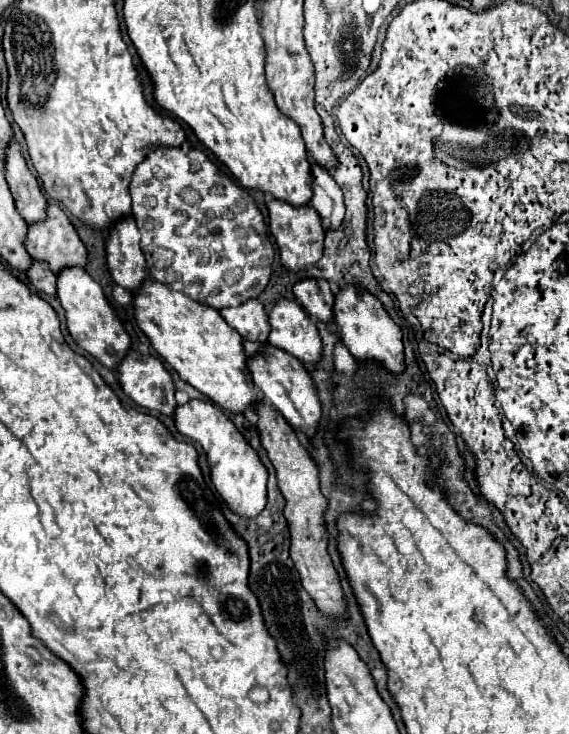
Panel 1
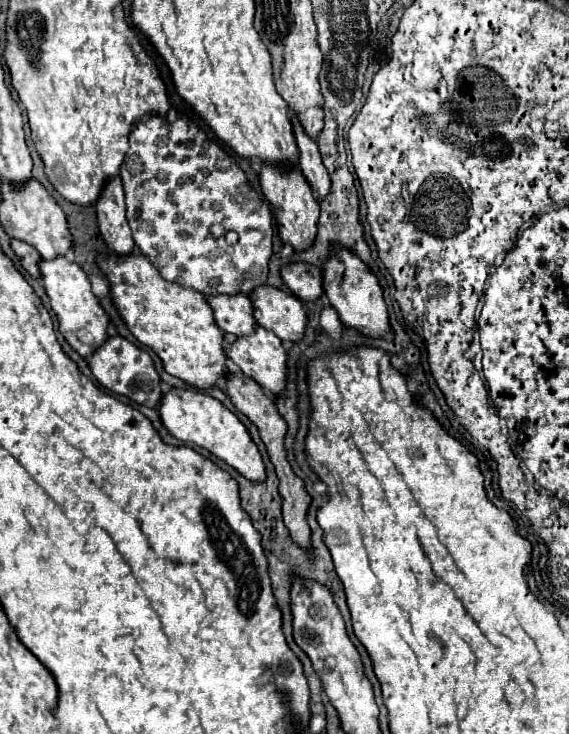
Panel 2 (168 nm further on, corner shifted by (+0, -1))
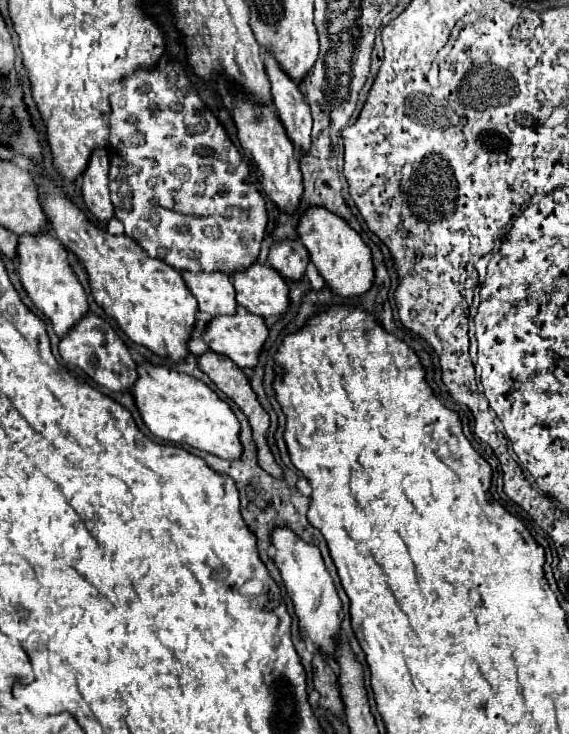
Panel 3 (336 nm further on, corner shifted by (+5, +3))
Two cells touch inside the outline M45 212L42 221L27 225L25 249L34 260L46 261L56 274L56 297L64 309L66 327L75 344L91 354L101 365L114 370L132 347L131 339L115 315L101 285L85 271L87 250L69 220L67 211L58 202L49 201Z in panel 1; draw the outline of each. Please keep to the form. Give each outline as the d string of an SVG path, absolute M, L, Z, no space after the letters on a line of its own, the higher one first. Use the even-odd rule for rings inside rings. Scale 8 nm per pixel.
M49 201L45 212L46 216L42 218L42 221L32 222L32 224L27 225L24 245L28 255L36 261L46 261L55 274L64 267L85 268L88 257L87 250L69 220L67 211L58 202Z
M64 267L56 273L56 297L64 309L66 327L75 344L107 369L114 370L132 347L131 339L119 321L103 288L83 267Z

